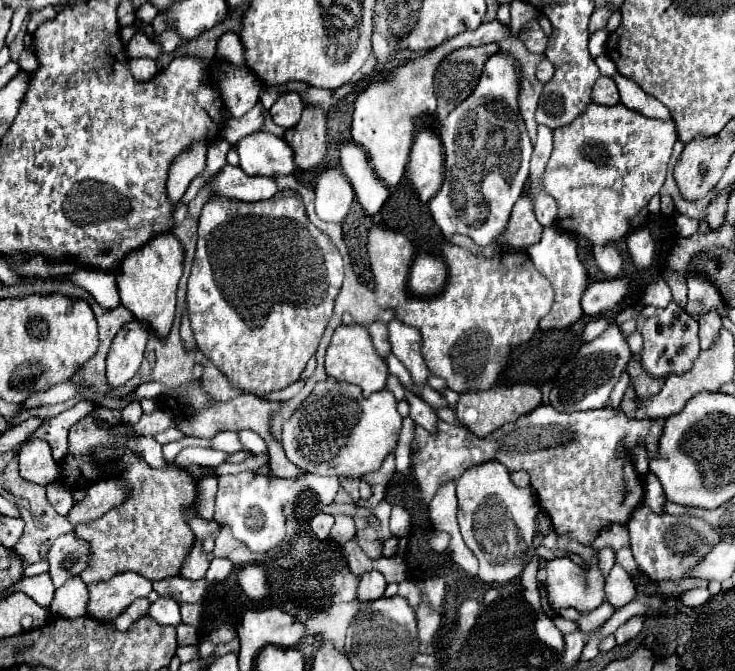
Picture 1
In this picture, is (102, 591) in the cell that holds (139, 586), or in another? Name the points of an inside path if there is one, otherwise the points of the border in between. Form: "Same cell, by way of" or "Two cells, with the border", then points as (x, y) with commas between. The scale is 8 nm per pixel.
Same cell, by way of (119, 584)

